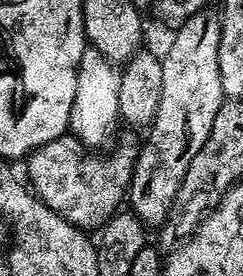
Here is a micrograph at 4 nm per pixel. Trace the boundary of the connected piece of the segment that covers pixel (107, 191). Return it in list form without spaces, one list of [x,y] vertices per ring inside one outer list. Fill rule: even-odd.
[[[62,136],[43,144],[27,158],[32,193],[56,214],[63,215],[72,226],[86,232],[100,231],[118,213],[120,206],[117,205],[126,201],[133,166],[137,162],[138,143],[123,138],[108,151],[109,158],[90,152],[72,136]]]

